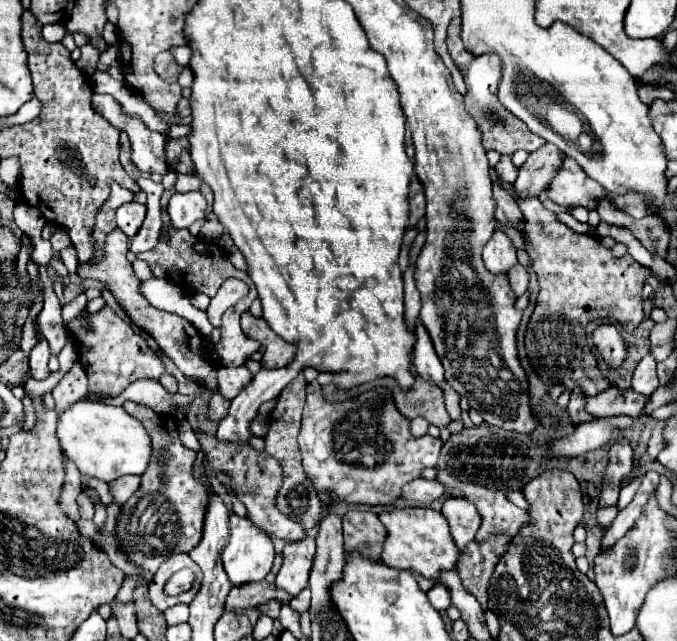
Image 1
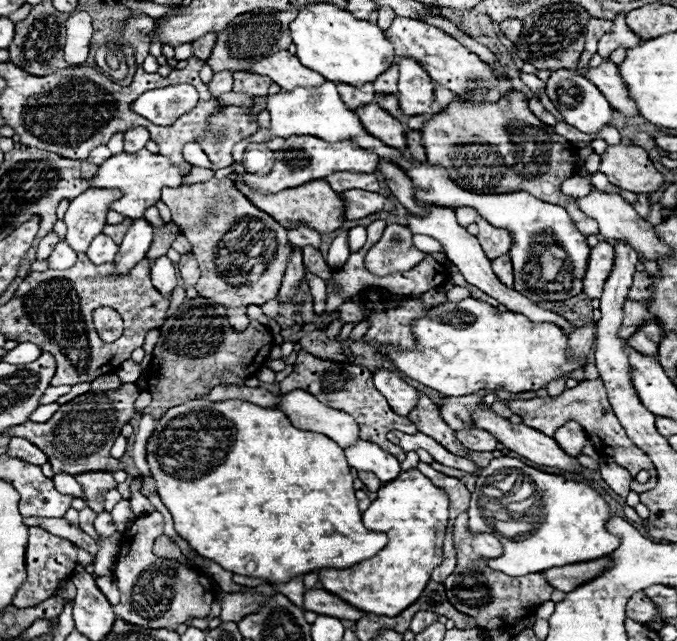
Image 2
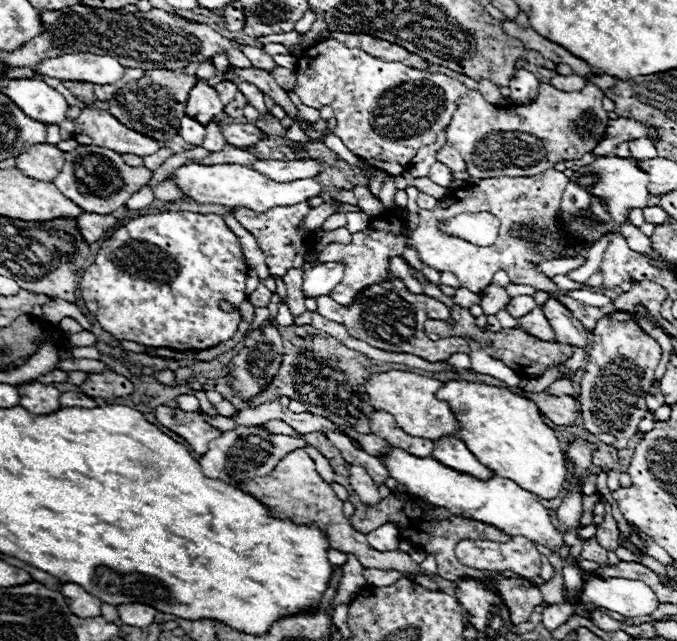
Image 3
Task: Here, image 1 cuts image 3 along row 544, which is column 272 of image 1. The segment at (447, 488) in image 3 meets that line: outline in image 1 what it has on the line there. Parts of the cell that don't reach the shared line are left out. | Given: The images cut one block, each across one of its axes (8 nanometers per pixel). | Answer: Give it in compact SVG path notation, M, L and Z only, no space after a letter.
M236 514L230 516L230 542L222 552L224 570L232 582L232 586L242 586L248 582L260 582L266 578L266 574L272 570L274 560L274 546L270 542L270 536L256 528L248 518L238 518Z

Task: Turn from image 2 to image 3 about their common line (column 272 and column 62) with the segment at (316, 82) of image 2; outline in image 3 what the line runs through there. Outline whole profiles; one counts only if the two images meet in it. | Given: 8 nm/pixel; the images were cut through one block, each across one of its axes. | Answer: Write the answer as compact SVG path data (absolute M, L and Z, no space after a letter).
M78 52L78 54L62 54L56 58L46 58L34 68L34 74L70 82L110 84L122 78L124 68L112 56Z

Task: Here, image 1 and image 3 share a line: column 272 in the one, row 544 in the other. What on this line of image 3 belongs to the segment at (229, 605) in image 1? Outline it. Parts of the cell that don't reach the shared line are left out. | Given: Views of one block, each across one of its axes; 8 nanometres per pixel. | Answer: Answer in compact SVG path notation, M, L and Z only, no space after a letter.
M588 538L582 546L582 558L584 560L592 560L596 564L606 564L608 558L606 558L606 548L602 548L596 538Z

